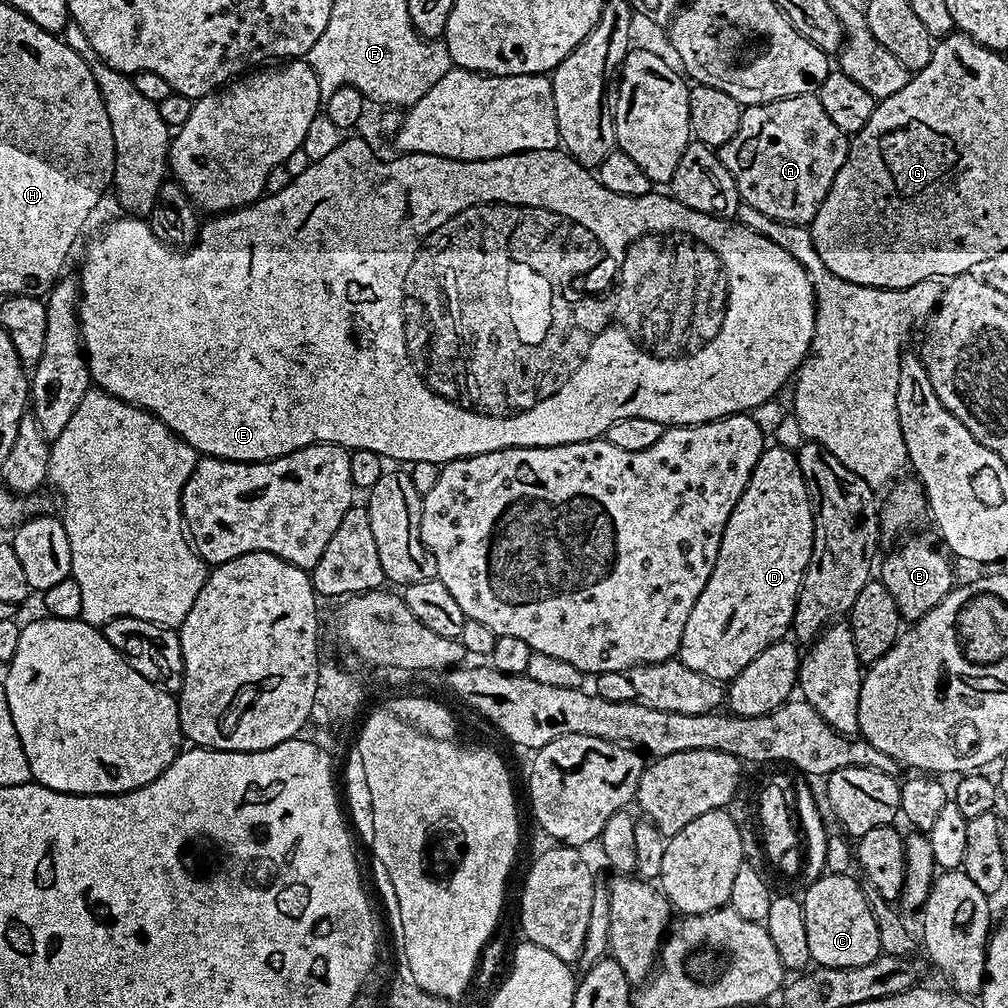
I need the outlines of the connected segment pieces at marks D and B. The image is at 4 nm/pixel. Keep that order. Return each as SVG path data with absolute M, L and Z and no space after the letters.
M765 447L760 453L754 470L750 474L750 482L744 485L742 498L736 500L736 507L729 511L728 520L722 526L720 549L712 561L710 578L704 581L702 594L698 594L698 602L694 602L694 610L690 610L690 618L686 618L686 630L682 630L682 642L680 643L678 659L688 666L690 670L697 671L698 674L706 674L706 678L730 682L739 672L746 670L746 666L750 666L750 662L754 662L754 658L758 658L758 654L762 654L762 650L766 650L766 646L785 639L792 627L798 590L800 589L800 583L804 577L806 566L810 562L813 538L812 500L808 497L808 487L802 478L802 470L796 461L796 452L788 448Z
M909 535L905 539L909 540L901 548L894 549L878 564L878 578L893 595L901 621L904 622L915 622L930 614L930 610L934 610L934 606L938 606L938 602L942 602L942 598L946 598L946 594L950 594L954 587L953 561L939 547L936 549L926 537L916 535Z

